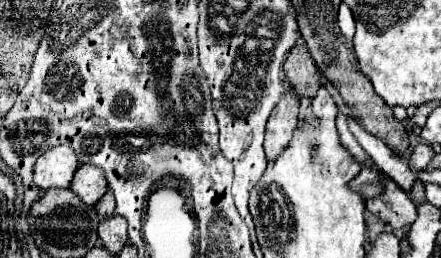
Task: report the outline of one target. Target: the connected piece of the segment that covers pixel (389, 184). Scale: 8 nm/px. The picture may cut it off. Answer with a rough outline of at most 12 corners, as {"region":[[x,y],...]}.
{"region":[[383,177],[385,193],[367,209],[393,229],[407,229],[417,207],[399,185]]}

